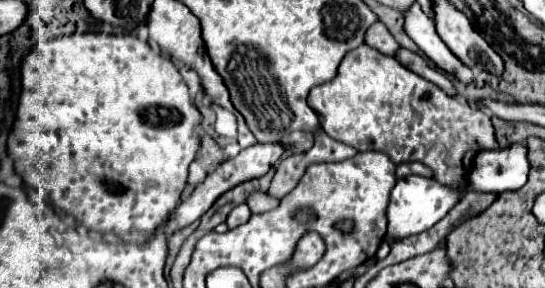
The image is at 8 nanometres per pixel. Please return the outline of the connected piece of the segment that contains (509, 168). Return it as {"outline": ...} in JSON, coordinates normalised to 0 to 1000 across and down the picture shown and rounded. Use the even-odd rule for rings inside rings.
{"outline":[[[941,500],[923,521],[886,521],[872,542],[861,632],[864,667],[872,674],[919,674],[927,660],[952,660],[967,632],[971,604],[971,563],[967,563],[967,514],[963,500]]]}

